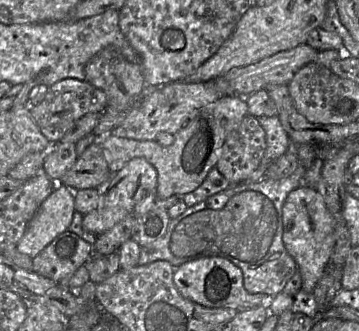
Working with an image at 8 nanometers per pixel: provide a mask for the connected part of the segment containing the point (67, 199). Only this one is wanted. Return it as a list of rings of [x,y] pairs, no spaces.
[[[57,184],[28,223],[17,243],[20,253],[37,256],[55,237],[69,229],[75,212],[74,191]]]

